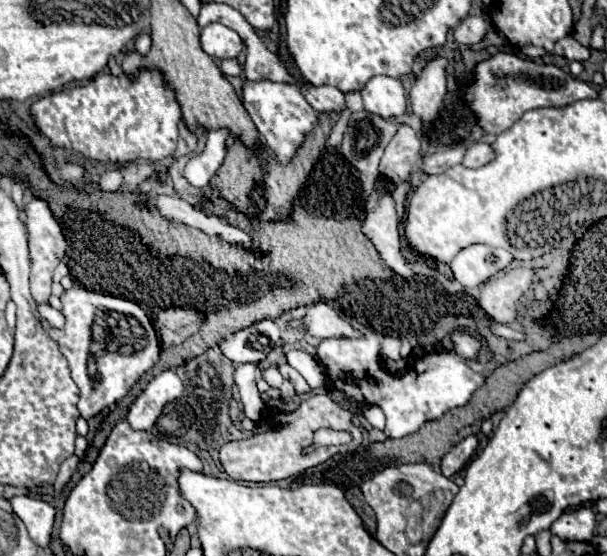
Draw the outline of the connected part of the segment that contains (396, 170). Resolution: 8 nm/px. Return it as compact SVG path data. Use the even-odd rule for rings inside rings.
M408 125L398 127L398 133L390 141L380 161L380 173L392 179L394 185L408 181L416 161L421 158L421 143L416 132Z

